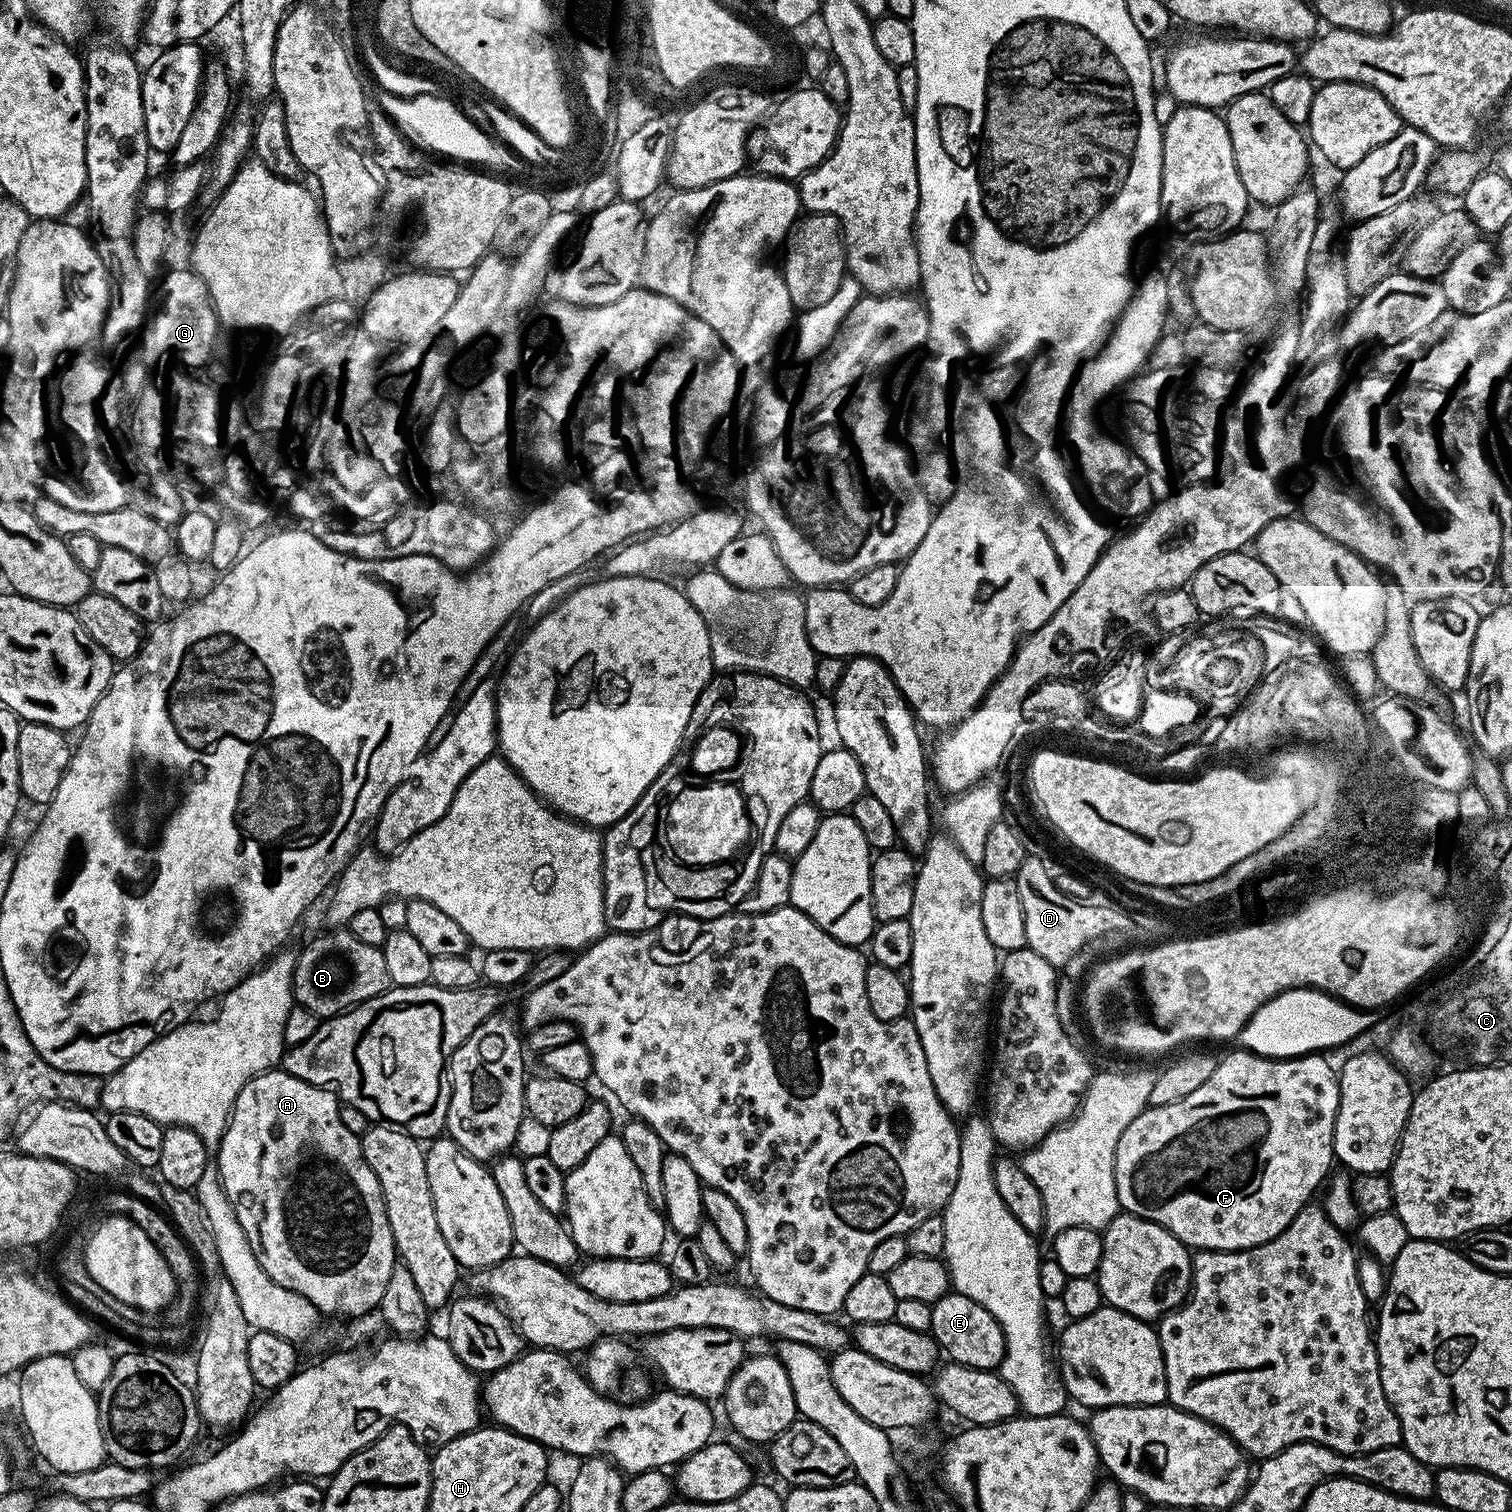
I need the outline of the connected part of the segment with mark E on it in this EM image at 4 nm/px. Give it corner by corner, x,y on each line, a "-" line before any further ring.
955,1290
949,1291
947,1296
932,1305
930,1334
936,1339
941,1353
949,1361
968,1365
974,1369
993,1371
999,1367
1005,1354
1004,1331
998,1326
997,1320
985,1307
979,1306

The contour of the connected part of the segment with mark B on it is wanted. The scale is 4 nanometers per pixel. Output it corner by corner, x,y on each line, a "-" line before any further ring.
324,930
321,936
314,937
301,952
298,952
296,969
292,971
292,994
295,1003
321,1018
349,1012
354,1006
379,996
389,987
389,984
384,949
366,946
366,942
354,938
354,934
347,930

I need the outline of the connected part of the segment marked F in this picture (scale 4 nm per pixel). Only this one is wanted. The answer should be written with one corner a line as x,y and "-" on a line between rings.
1247,1050
1232,1052
1225,1060
1221,1059
1216,1065
1214,1074
1194,1090
1194,1094
1186,1094
1178,1102
1170,1102
1166,1106
1151,1106
1144,1109
1122,1130
1122,1138
1118,1138
1118,1150
1114,1158
1114,1178
1116,1179
1116,1193
1121,1209
1125,1213
1141,1216
1166,1230
1188,1245
1192,1250
1207,1250
1209,1252
1238,1252
1242,1248
1253,1248
1259,1244
1270,1242
1304,1209
1305,1204
1313,1199
1312,1191
1323,1185
1333,1171
1334,1126
1340,1105
1340,1081
1335,1067
1331,1068
1323,1055
1309,1054
1293,1056
1292,1059
1272,1059
1270,1056
1257,1055

